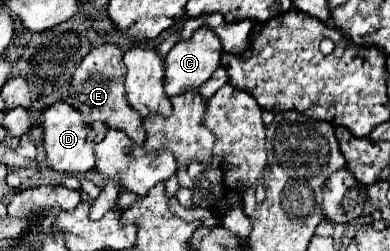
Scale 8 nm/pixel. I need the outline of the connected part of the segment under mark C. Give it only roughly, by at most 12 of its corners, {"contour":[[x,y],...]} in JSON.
{"contour":[[207,27],[165,57],[167,95],[199,87],[221,67]]}

